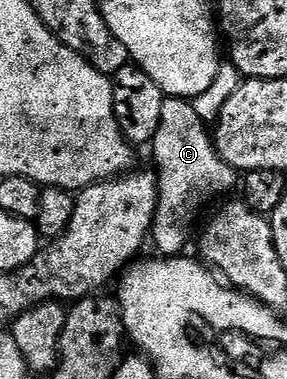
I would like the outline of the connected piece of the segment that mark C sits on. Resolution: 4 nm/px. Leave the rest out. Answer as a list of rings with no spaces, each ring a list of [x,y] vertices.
[[[166,97],[161,108],[161,123],[157,128],[157,134],[151,143],[156,179],[159,186],[158,206],[154,214],[154,222],[151,224],[151,240],[162,257],[180,255],[191,236],[187,224],[192,220],[195,212],[211,198],[238,185],[239,176],[236,169],[233,169],[219,156],[214,148],[214,139],[209,133],[204,120],[196,112],[194,103],[184,97]]]

